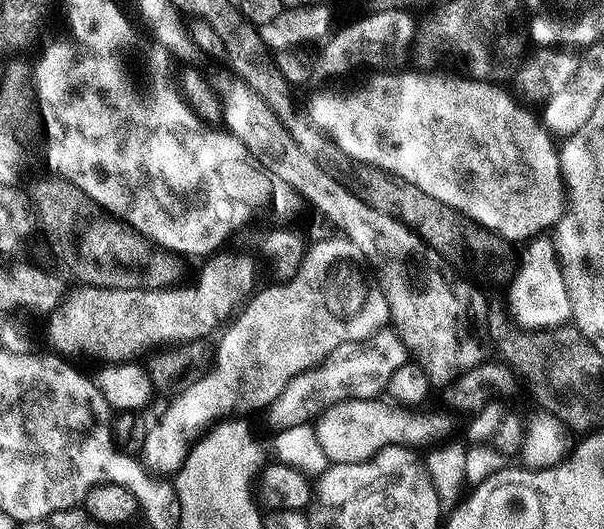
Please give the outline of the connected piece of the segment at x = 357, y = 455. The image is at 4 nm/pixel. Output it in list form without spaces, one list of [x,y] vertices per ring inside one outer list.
[[[381,396],[348,399],[331,405],[319,415],[314,432],[330,463],[365,461],[369,457],[371,445],[373,448],[384,445],[420,448],[419,446],[428,447],[448,439],[445,437],[453,428],[454,415],[443,408],[439,409],[440,411],[427,409],[401,405]]]

